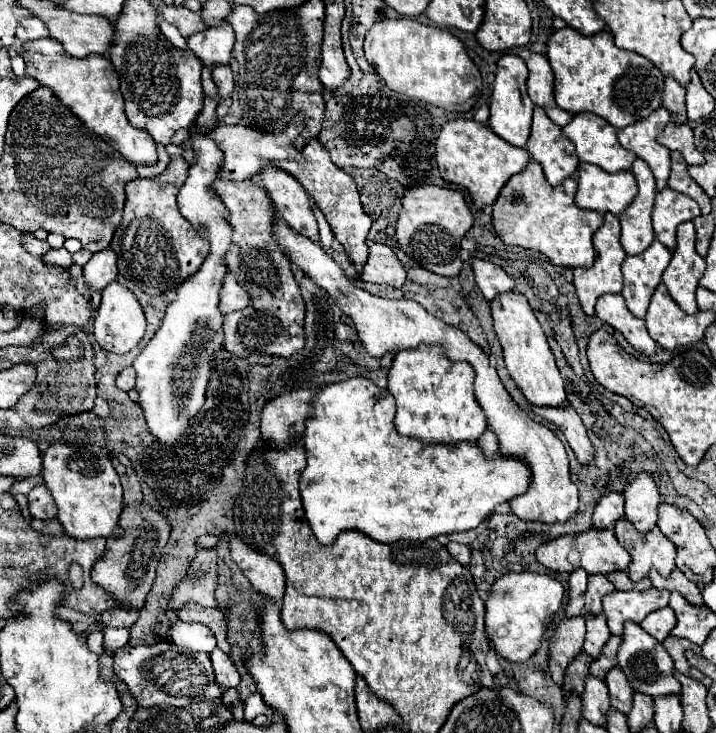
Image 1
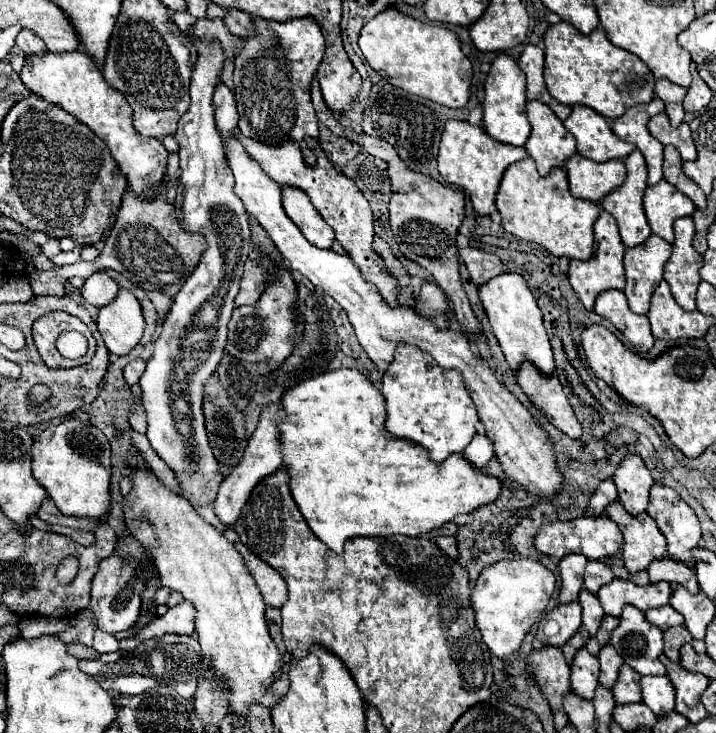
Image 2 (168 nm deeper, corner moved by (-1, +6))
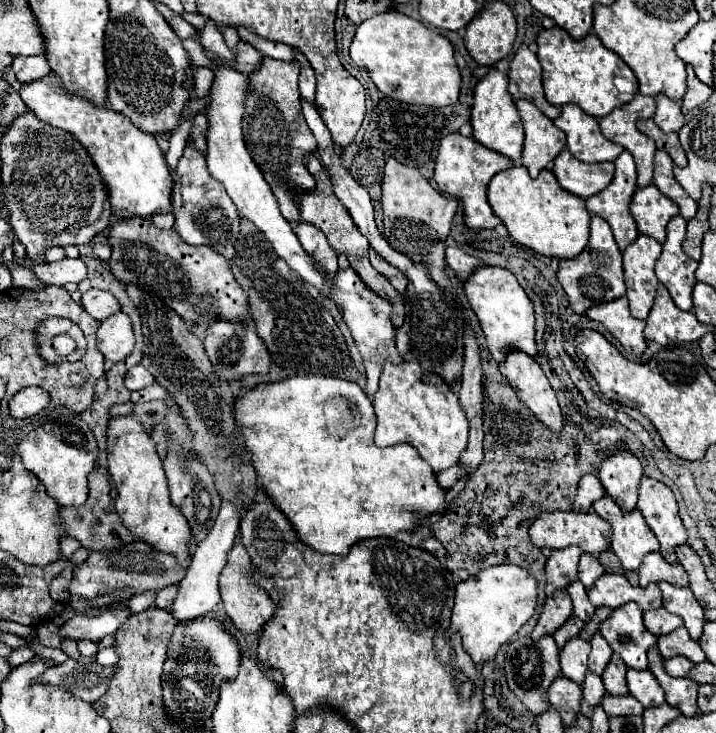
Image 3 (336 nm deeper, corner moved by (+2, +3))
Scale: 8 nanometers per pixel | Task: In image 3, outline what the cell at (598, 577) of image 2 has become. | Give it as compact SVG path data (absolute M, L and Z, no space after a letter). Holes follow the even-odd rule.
M583 554L581 562L579 562L579 580L583 582L583 586L589 590L601 576L605 574L605 570L601 568L599 560L591 554Z

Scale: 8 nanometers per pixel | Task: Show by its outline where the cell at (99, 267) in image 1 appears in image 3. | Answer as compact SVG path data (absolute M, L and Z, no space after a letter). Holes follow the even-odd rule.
M91 288L89 292L85 292L81 304L99 322L119 310L117 298L111 296L109 292L103 292L103 290L97 290L97 288Z

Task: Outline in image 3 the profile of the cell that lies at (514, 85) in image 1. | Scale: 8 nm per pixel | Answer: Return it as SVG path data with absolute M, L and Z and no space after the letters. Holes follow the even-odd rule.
M491 68L487 76L475 86L475 102L471 108L471 126L473 126L473 138L481 142L483 146L505 154L511 160L521 158L523 150L523 122L515 108L515 100L507 90L507 74L499 72L497 68Z

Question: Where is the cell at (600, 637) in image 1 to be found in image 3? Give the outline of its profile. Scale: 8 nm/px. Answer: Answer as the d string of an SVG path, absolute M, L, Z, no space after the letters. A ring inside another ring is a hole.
M575 580L575 582L567 588L567 594L569 594L571 600L573 600L573 614L575 614L575 612L595 612L593 604L591 604L589 598L587 598L587 590L585 590L585 586L583 586L579 580Z

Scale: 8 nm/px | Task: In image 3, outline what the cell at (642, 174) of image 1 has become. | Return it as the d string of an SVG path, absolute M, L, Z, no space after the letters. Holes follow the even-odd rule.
M623 152L615 160L615 178L599 194L587 200L587 210L609 222L619 250L625 250L639 236L629 204L637 190L637 168L631 152Z

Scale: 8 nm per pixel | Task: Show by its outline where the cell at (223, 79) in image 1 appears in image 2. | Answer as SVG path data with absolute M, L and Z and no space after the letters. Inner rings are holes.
M224 83L216 85L216 93L212 97L214 113L216 113L216 127L220 133L232 133L238 125L238 111L236 101L230 89Z

